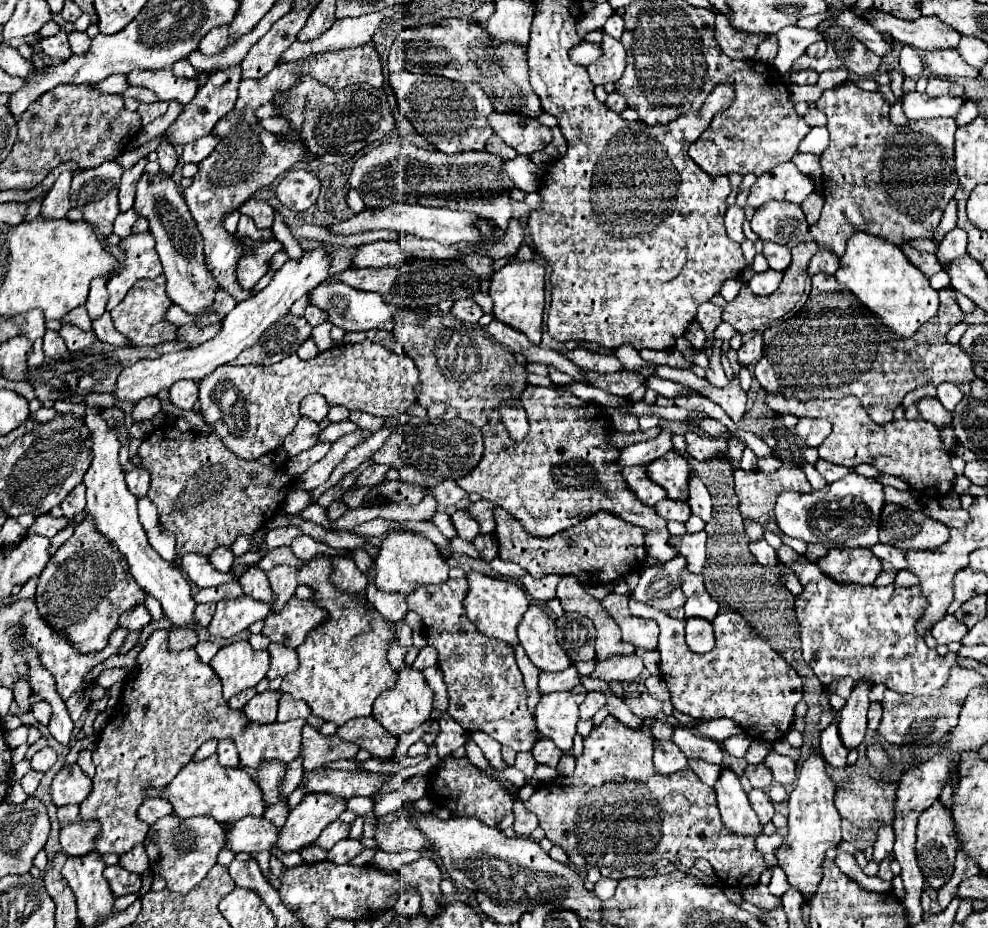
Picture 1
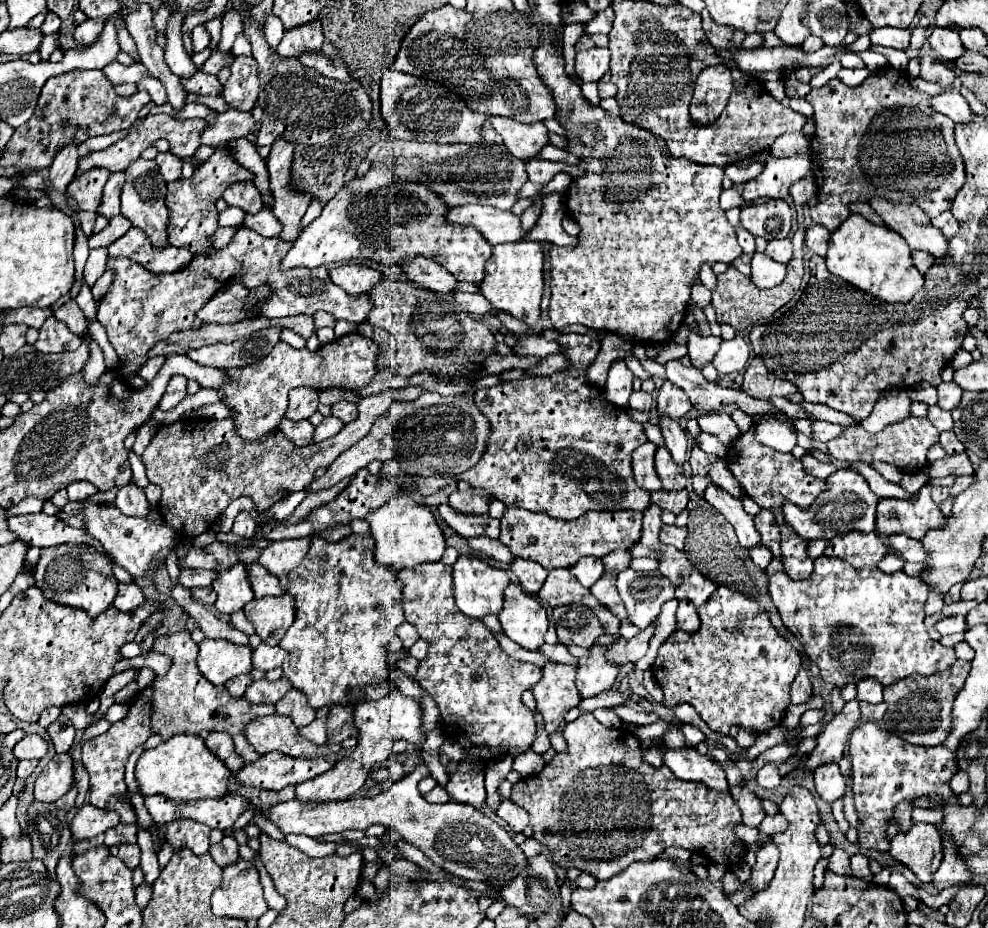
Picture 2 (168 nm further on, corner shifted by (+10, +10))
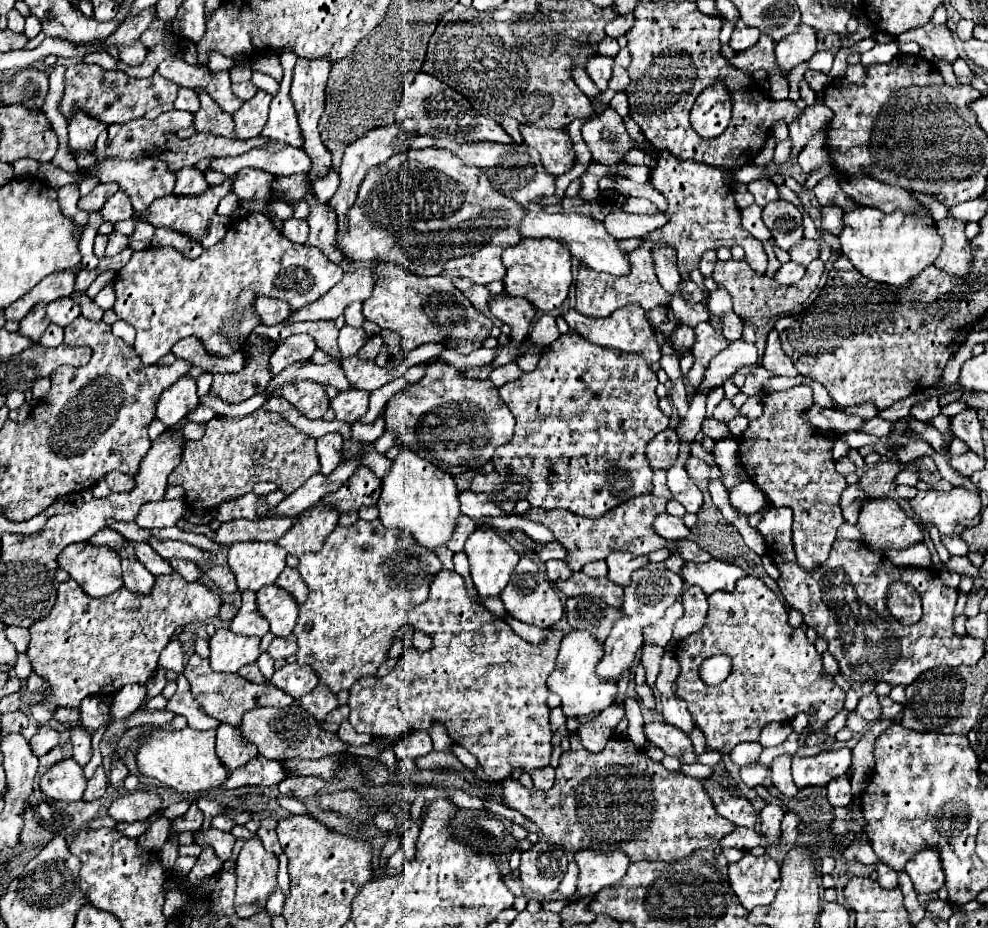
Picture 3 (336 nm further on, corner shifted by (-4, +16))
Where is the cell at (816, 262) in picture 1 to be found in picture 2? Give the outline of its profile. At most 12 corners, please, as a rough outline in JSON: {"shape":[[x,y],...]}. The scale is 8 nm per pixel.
{"shape":[[826,226],[806,228],[806,246],[812,254],[824,256],[830,232]]}

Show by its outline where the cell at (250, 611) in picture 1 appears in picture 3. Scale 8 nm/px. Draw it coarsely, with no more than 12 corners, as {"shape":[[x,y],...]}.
{"shape":[[274,542],[228,550],[238,592],[276,582],[286,552]]}

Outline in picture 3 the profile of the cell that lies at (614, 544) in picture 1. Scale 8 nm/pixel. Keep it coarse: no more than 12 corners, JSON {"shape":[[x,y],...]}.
{"shape":[[646,494],[600,518],[530,508],[576,572],[610,552],[668,546],[652,528],[666,500]]}

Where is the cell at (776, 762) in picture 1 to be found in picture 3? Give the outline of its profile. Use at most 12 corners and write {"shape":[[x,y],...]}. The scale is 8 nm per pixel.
{"shape":[[778,756],[772,766],[772,784],[794,796],[798,786],[790,774],[790,756]]}

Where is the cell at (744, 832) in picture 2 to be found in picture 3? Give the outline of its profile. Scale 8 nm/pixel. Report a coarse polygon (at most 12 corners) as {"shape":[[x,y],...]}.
{"shape":[[706,782],[716,810],[736,826],[754,828],[758,814],[748,798],[728,796]]}

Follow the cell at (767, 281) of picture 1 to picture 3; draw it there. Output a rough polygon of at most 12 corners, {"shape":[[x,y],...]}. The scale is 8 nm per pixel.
{"shape":[[794,262],[782,264],[774,280],[796,284],[802,280],[806,266]]}

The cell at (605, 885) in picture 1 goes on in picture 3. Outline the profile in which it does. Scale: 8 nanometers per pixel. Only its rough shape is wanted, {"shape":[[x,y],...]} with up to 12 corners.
{"shape":[[576,852],[578,894],[594,896],[628,868],[622,852]]}

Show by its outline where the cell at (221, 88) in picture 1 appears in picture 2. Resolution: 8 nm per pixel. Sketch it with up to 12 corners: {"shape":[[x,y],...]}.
{"shape":[[150,114],[106,150],[78,160],[90,168],[122,172],[156,140],[168,140],[178,158],[200,146],[206,120]]}

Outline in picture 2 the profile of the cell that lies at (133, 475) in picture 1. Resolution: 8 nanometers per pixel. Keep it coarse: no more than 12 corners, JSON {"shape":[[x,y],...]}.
{"shape":[[120,488],[116,508],[146,518],[152,512],[142,488]]}

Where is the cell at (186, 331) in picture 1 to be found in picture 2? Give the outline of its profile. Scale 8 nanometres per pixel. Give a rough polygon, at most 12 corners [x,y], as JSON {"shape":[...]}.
{"shape":[[228,284],[200,310],[208,324],[242,322],[248,290]]}

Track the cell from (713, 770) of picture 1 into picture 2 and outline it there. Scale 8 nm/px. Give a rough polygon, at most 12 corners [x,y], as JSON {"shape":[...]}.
{"shape":[[678,722],[670,730],[662,736],[672,750],[684,748],[684,736]]}

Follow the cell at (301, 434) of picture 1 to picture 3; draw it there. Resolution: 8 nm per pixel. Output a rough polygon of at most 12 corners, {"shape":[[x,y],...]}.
{"shape":[[338,432],[320,436],[320,472],[330,474],[340,464],[344,438]]}

